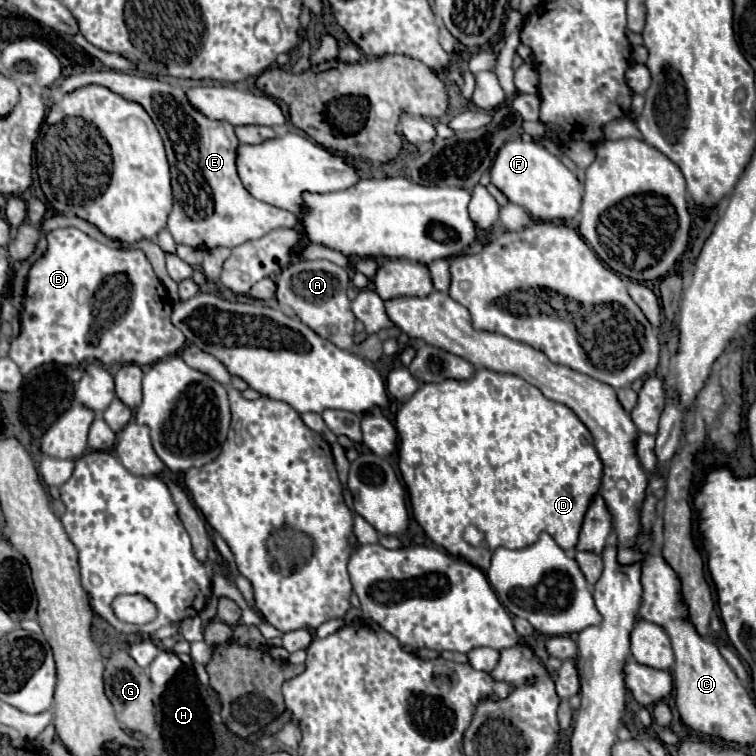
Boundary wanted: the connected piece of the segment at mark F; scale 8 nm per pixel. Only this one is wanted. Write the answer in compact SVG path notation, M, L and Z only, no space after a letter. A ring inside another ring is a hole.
M522 139L504 143L490 169L490 179L510 199L510 203L526 207L528 213L542 221L572 219L582 205L582 183L576 173L564 167L564 163L544 147Z

